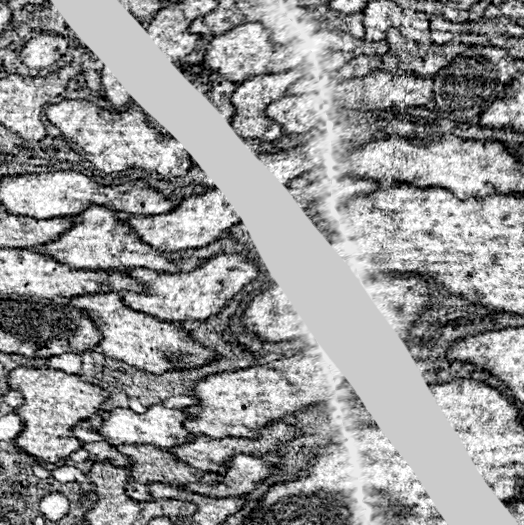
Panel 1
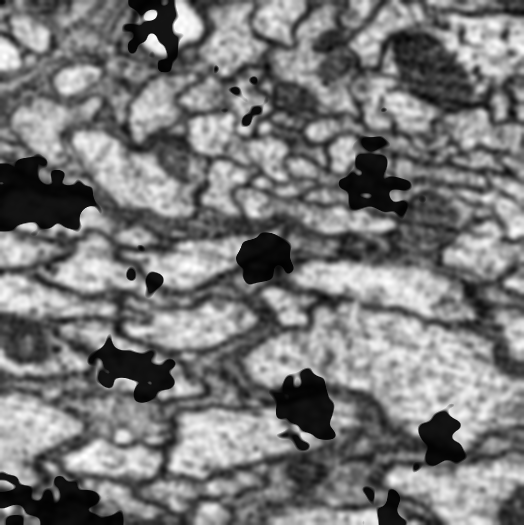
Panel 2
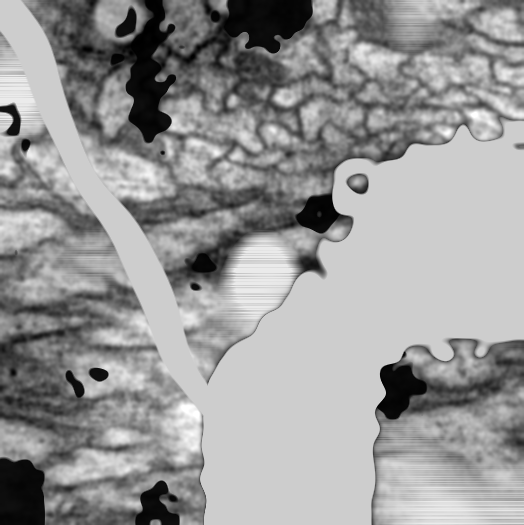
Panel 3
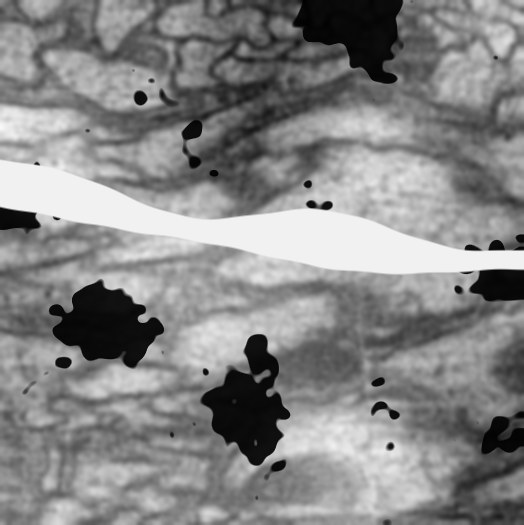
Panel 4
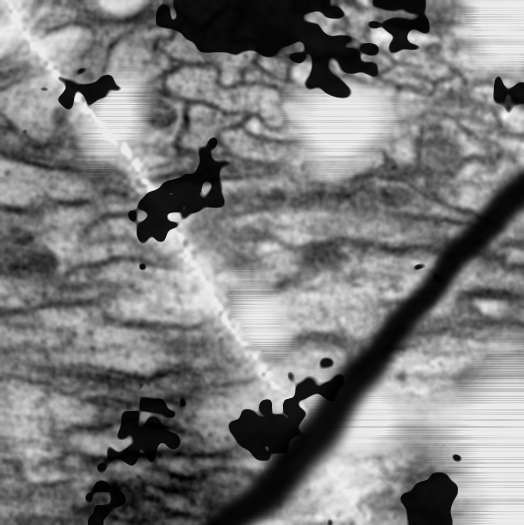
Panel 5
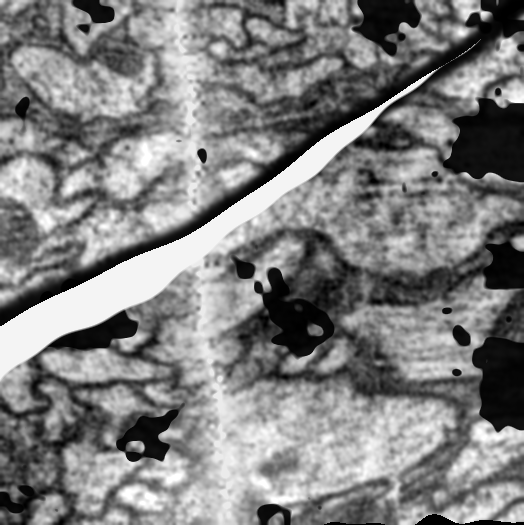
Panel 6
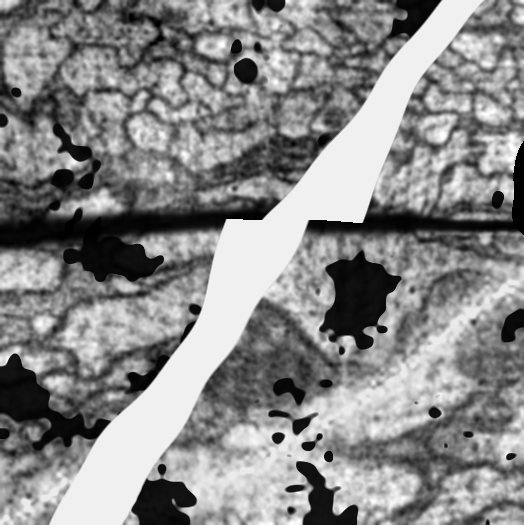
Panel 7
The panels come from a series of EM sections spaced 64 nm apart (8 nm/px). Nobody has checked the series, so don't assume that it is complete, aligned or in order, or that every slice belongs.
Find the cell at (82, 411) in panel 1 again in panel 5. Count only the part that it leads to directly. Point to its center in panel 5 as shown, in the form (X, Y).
(32, 418)

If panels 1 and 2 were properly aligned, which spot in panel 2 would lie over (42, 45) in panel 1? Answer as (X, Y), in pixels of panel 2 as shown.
(74, 71)

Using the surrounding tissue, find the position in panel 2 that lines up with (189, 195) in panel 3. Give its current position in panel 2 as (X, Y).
(204, 216)

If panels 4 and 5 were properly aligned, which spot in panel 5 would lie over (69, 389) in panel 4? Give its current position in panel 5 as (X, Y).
(85, 444)

